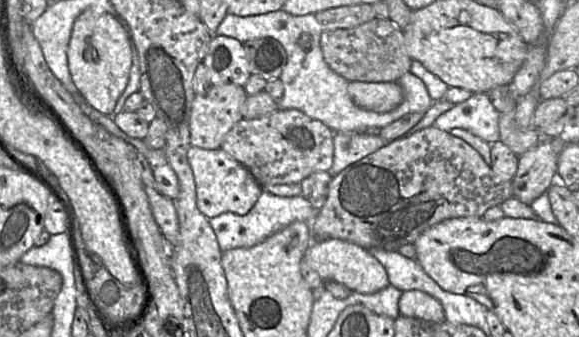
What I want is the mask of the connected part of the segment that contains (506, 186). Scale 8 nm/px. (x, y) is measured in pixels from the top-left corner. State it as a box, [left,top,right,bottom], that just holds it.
[311,126,513,252]

